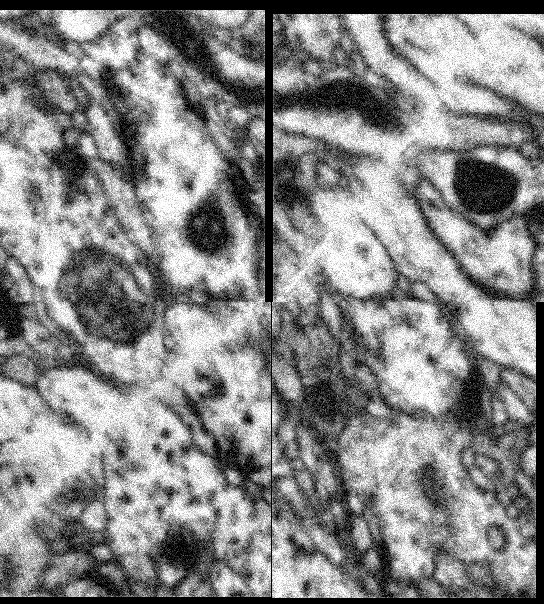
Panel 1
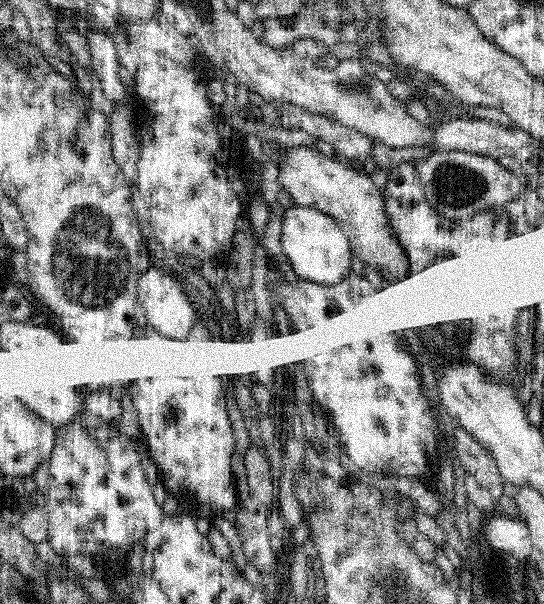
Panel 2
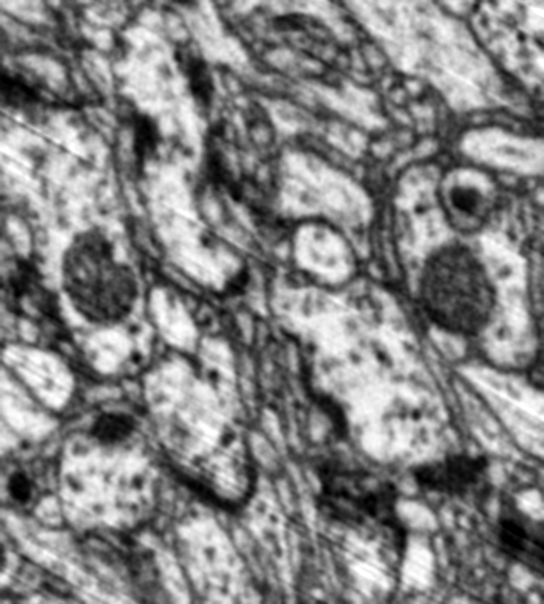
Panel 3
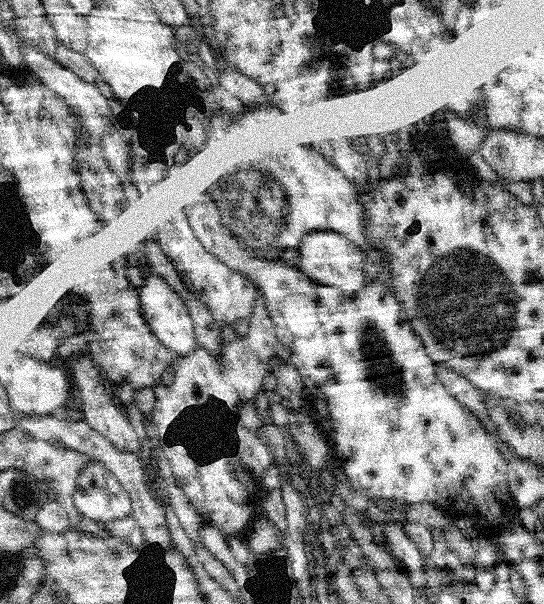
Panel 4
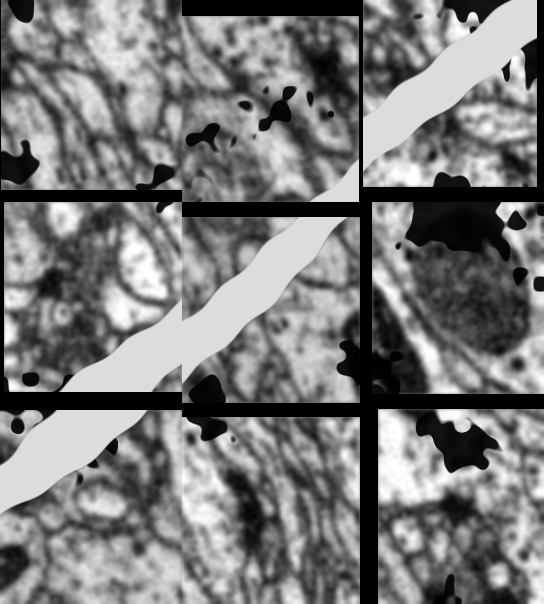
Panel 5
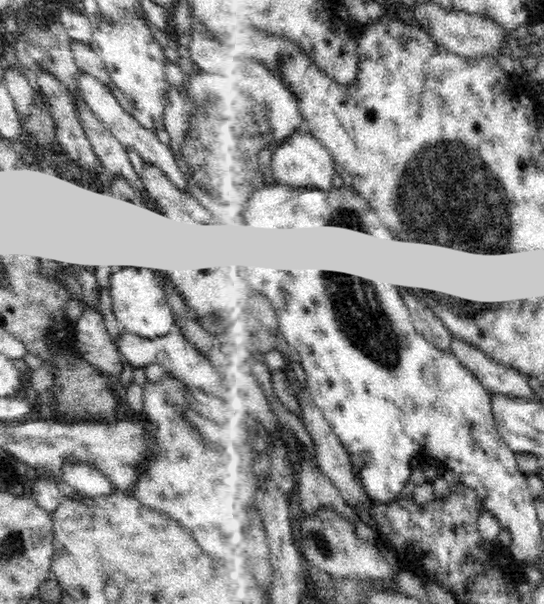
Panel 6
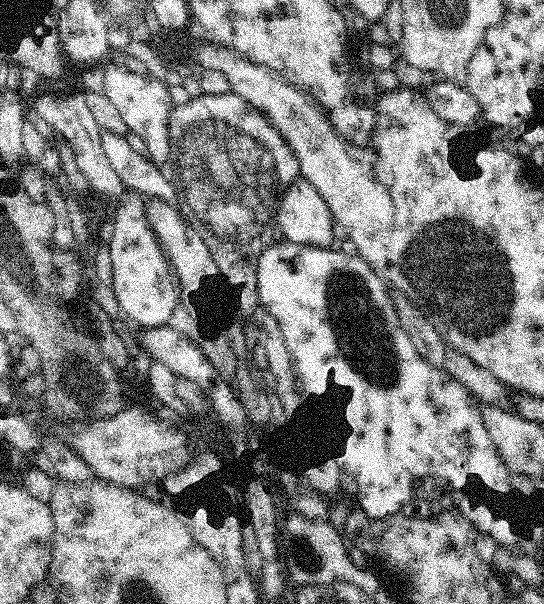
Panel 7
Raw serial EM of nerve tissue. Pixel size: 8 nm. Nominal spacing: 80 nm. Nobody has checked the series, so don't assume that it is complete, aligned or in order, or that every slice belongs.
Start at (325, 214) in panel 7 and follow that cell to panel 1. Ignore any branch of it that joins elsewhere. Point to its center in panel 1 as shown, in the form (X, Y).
(355, 262)

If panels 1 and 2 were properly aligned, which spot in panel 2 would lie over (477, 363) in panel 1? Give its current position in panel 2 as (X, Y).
(441, 428)

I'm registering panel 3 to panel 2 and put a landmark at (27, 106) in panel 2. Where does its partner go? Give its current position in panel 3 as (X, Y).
(32, 137)

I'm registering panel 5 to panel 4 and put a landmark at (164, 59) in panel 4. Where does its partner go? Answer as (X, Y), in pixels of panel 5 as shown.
(151, 30)

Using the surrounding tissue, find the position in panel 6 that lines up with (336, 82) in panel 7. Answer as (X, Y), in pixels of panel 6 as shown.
(321, 21)

